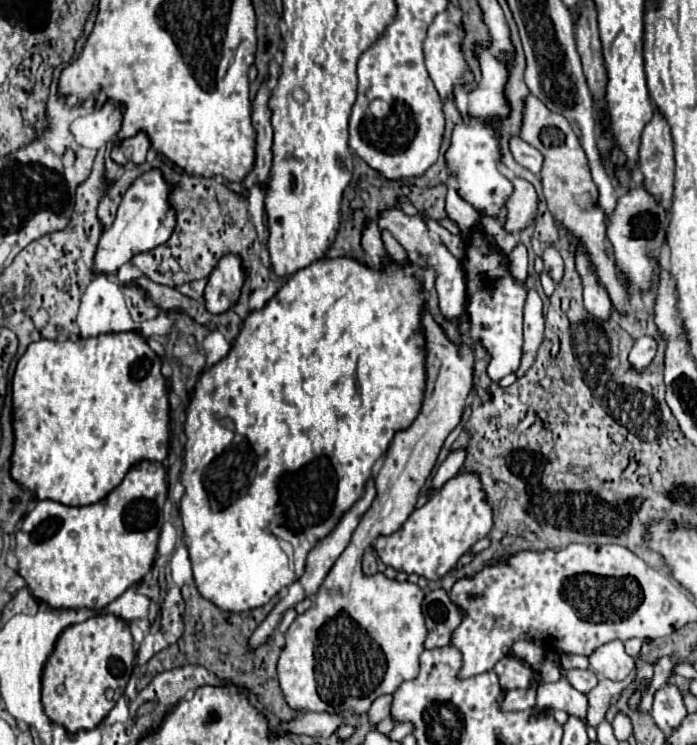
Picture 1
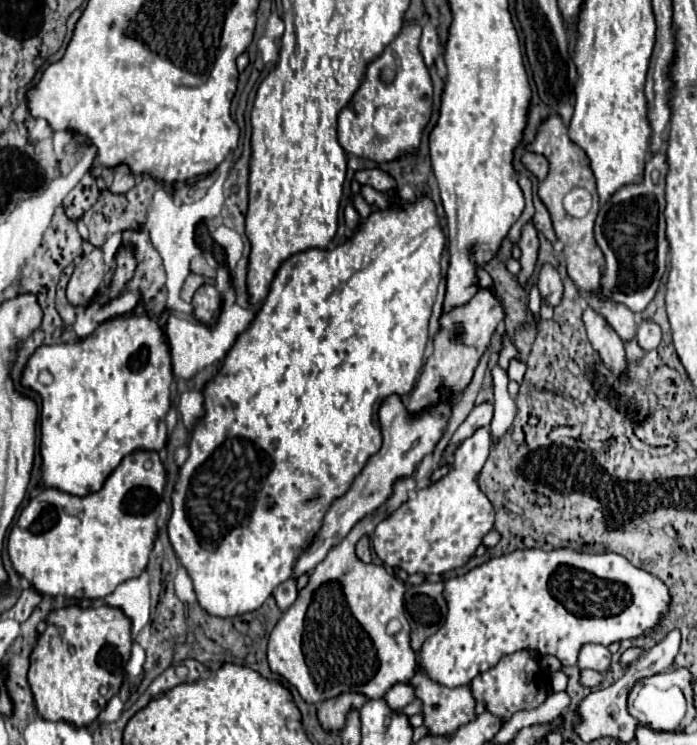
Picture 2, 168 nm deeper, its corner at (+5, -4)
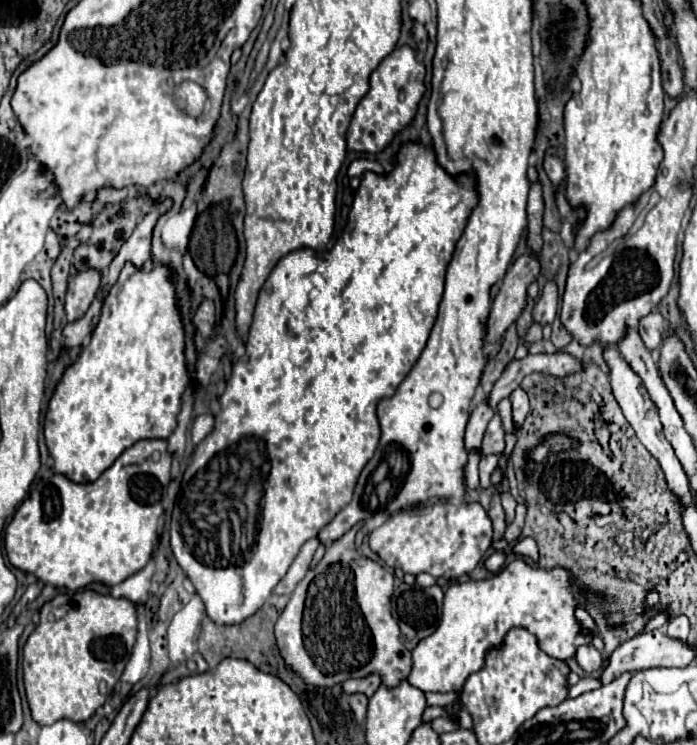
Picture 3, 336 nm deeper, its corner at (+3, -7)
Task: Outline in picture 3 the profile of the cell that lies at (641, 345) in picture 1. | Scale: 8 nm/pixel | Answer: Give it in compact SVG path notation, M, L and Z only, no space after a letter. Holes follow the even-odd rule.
M653 310L651 314L643 316L643 320L639 320L639 334L641 334L645 346L649 350L655 350L661 344L663 334L665 334L665 320L663 320L661 312Z

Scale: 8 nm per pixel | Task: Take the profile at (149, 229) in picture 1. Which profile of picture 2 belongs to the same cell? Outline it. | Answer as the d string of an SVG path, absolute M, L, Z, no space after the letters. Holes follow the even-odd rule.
M93 249L81 257L77 263L73 277L67 285L67 299L71 305L85 305L85 301L97 293L105 277L105 261L103 251Z

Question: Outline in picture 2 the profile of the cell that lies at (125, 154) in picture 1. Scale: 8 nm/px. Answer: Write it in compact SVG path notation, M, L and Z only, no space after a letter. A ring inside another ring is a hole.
M127 165L113 167L113 181L109 185L109 191L113 193L127 193L135 185L135 175Z

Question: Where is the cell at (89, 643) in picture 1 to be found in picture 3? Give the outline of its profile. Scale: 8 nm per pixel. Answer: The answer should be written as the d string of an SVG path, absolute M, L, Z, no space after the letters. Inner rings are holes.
M95 590L59 592L41 608L41 620L23 648L25 694L33 720L49 726L61 718L89 720L113 692L137 636L135 604Z

